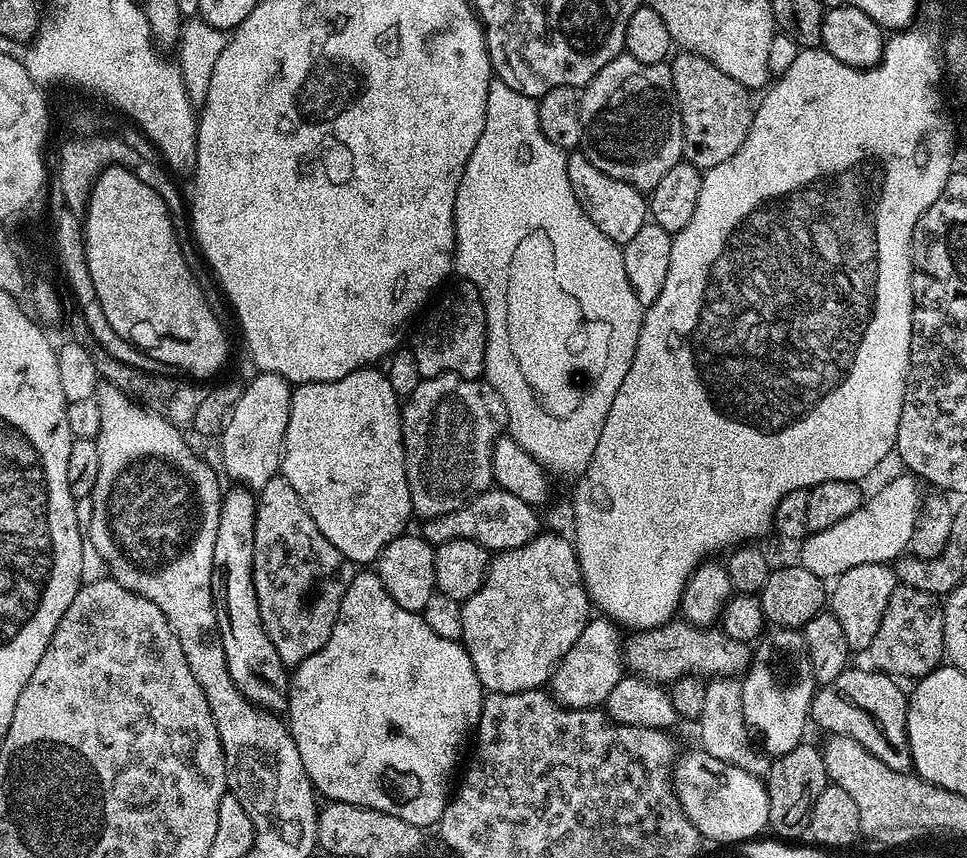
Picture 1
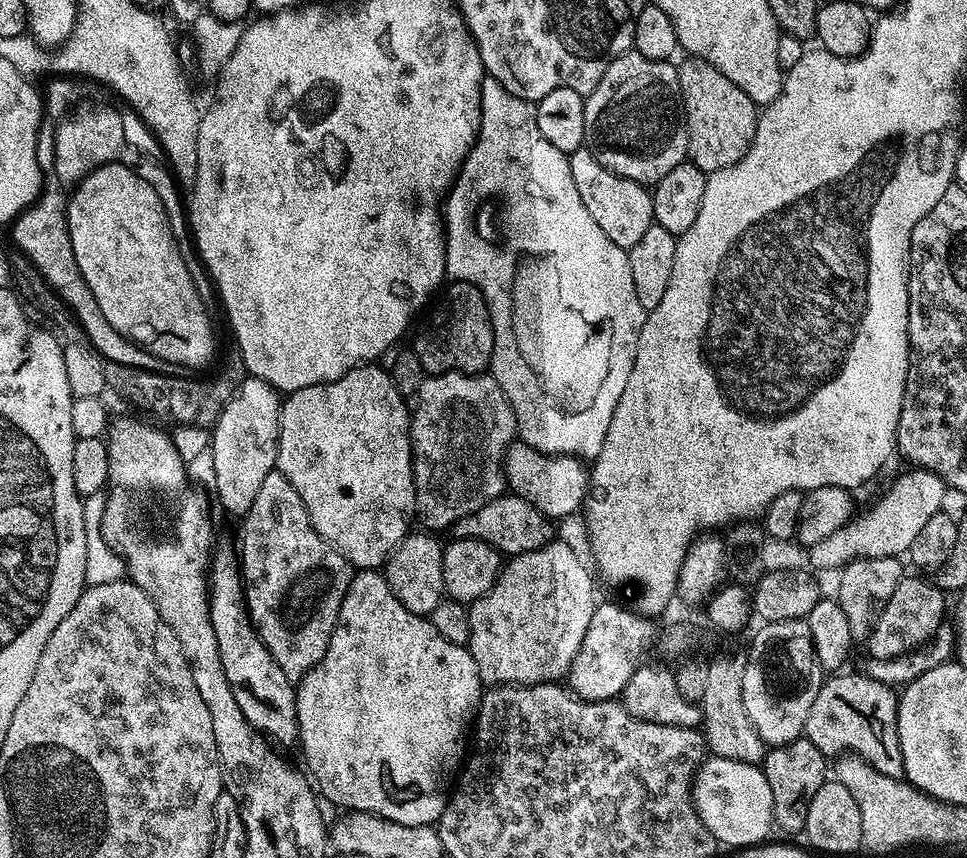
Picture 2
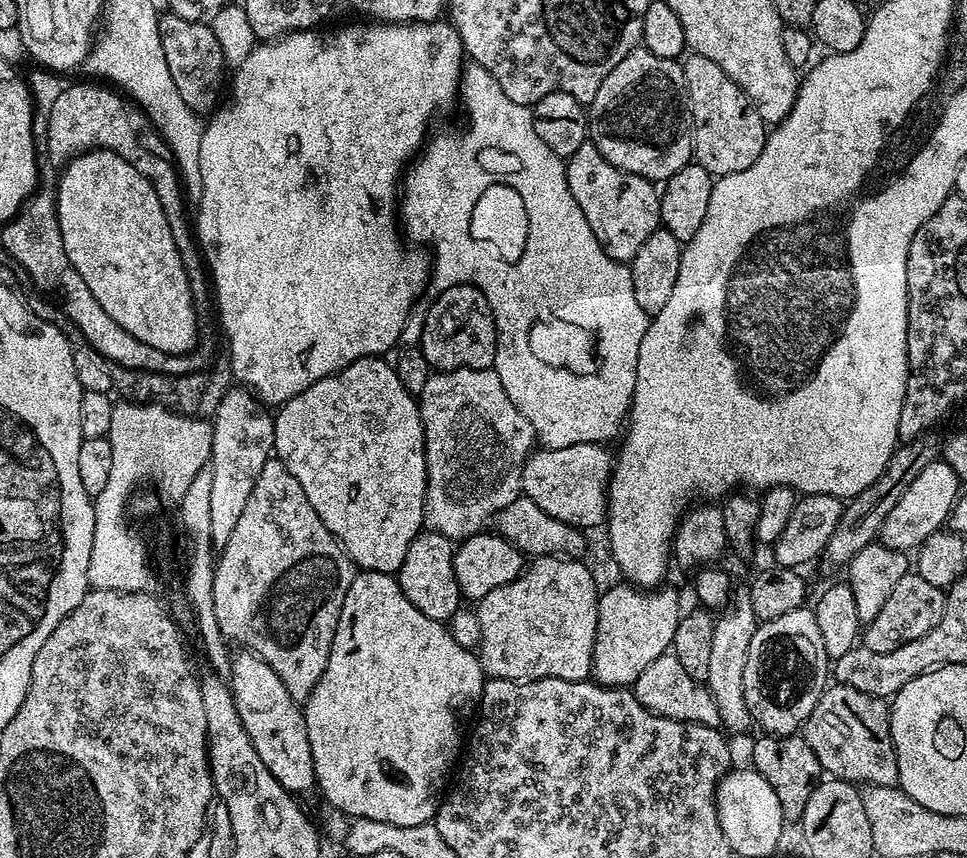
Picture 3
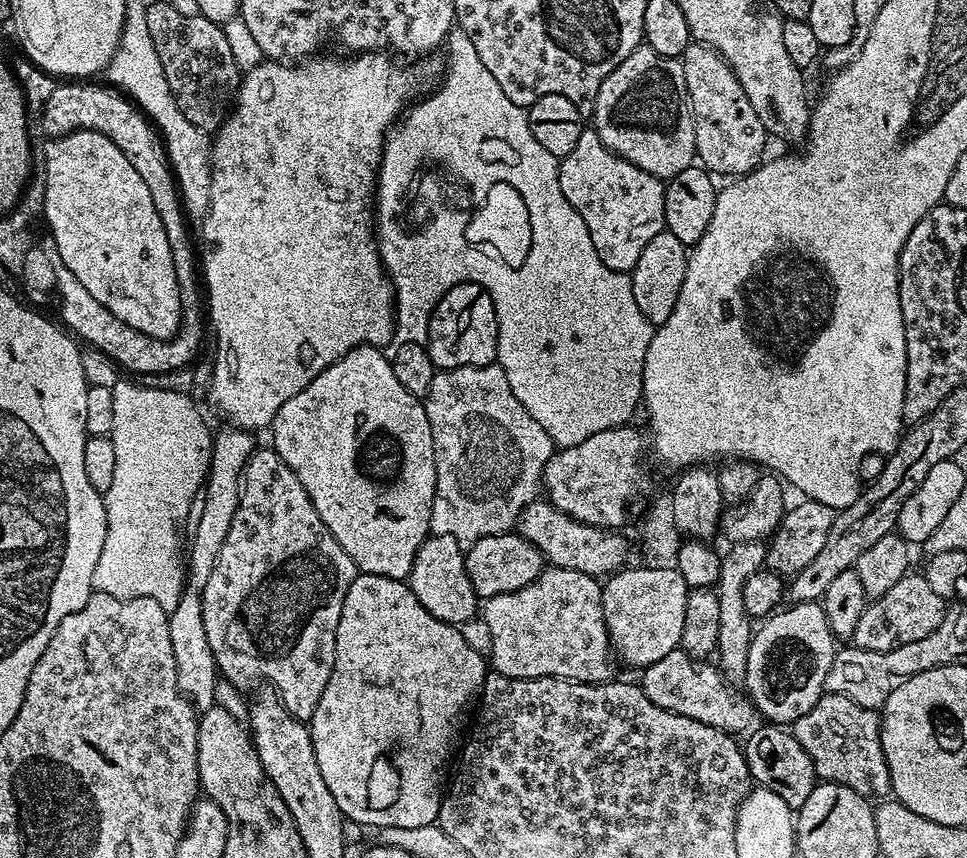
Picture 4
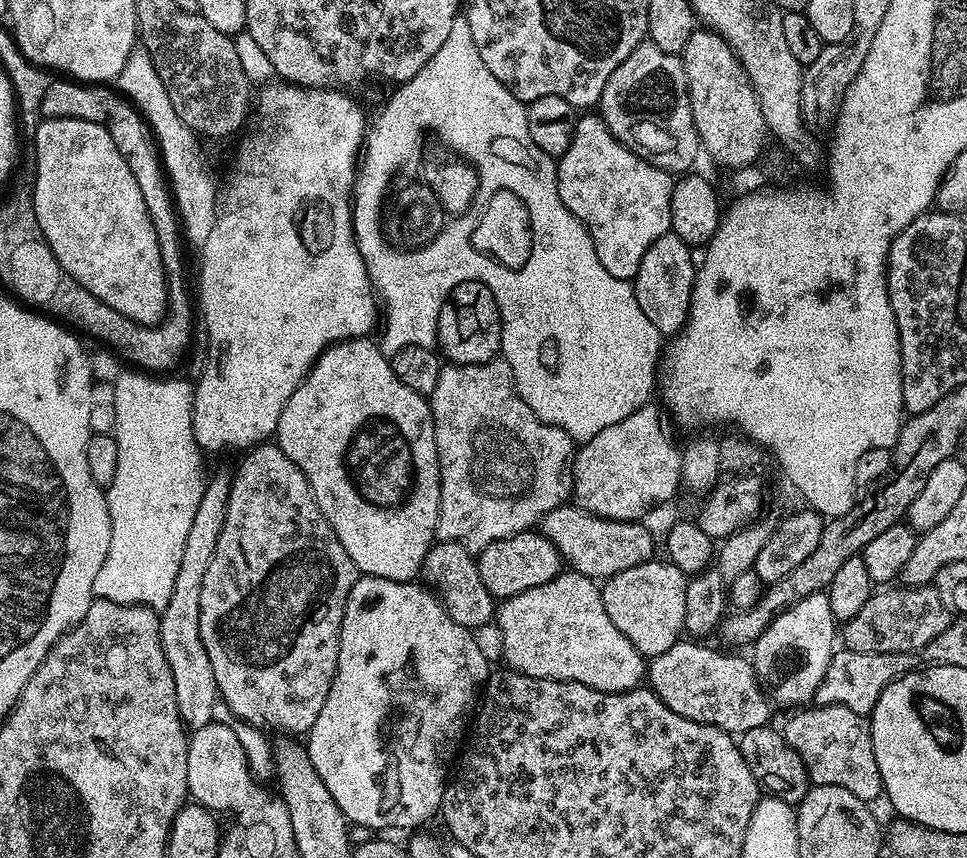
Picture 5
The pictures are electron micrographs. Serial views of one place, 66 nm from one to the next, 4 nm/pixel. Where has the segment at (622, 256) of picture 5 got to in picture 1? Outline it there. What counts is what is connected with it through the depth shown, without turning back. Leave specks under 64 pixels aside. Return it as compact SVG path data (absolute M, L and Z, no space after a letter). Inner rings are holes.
M583 158L569 159L568 177L574 194L580 205L586 210L590 222L594 222L594 226L598 226L598 230L602 230L602 234L606 234L606 238L610 238L615 244L622 246L626 242L630 242L630 238L634 238L634 234L638 234L638 230L642 230L648 216L645 193L639 192L637 188L626 182L618 182L618 178L610 178L606 174L602 174L602 170L598 170L589 160Z

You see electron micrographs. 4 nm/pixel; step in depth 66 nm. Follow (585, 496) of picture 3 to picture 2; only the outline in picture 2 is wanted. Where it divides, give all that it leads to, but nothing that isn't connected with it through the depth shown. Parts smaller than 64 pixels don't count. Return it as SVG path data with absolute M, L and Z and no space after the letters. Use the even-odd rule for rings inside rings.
M513 442L503 449L502 452L502 471L507 487L510 489L511 495L522 498L526 502L530 502L530 506L534 506L543 512L549 518L557 518L556 516L572 516L581 511L584 507L584 498L588 494L588 474L589 469L584 468L579 459L574 456L546 456L544 453L534 450L523 442Z

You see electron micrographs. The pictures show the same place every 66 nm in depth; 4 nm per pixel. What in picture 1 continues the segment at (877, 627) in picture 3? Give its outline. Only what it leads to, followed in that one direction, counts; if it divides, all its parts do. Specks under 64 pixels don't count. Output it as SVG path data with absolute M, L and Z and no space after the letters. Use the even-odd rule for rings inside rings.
M900 584L894 594L890 594L890 602L886 606L886 614L882 614L882 626L878 626L878 634L874 634L874 642L870 642L863 653L863 667L886 672L893 678L919 678L941 667L945 656L943 603L926 590L914 590Z

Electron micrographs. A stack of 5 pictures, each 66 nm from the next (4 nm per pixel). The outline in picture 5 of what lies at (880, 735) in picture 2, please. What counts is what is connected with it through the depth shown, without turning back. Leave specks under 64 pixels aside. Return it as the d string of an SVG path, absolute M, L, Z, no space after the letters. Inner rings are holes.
M841 704L804 706L782 724L786 742L794 746L798 758L808 771L813 785L842 786L859 800L873 802L884 796L882 774L878 770L878 758L874 758L872 725L868 716L858 714Z

